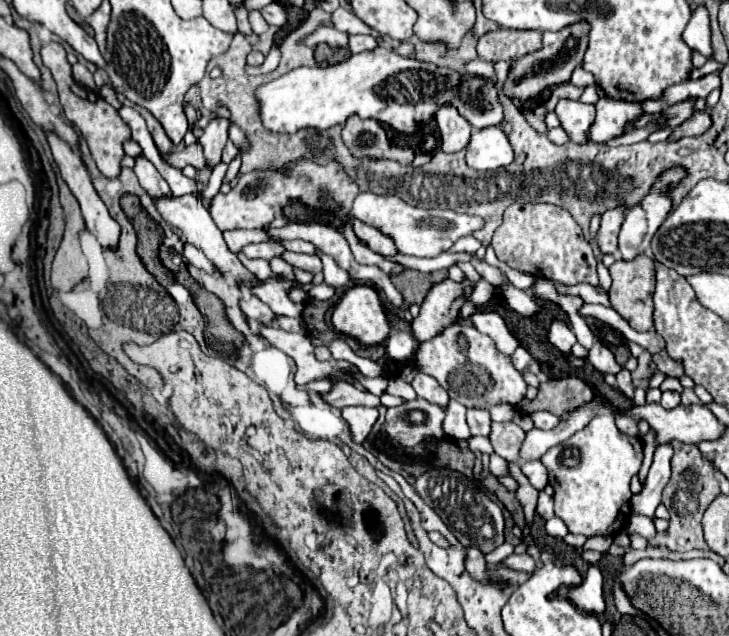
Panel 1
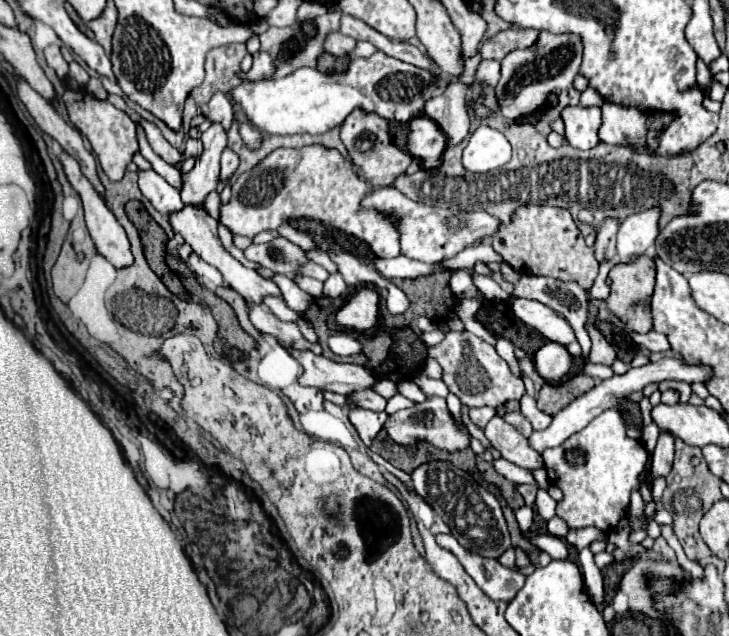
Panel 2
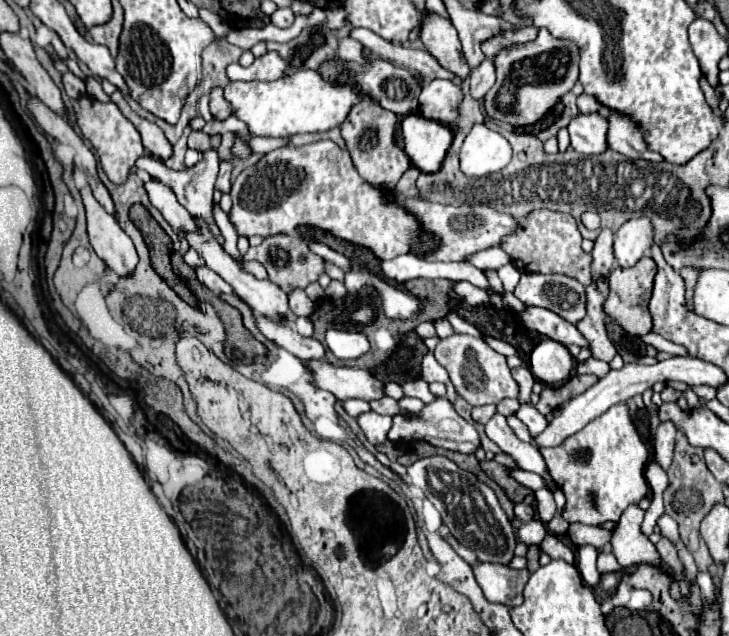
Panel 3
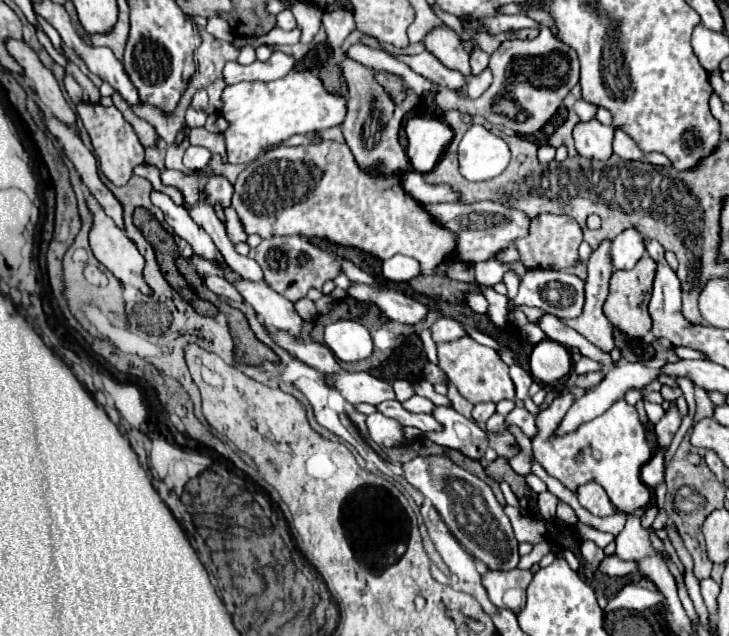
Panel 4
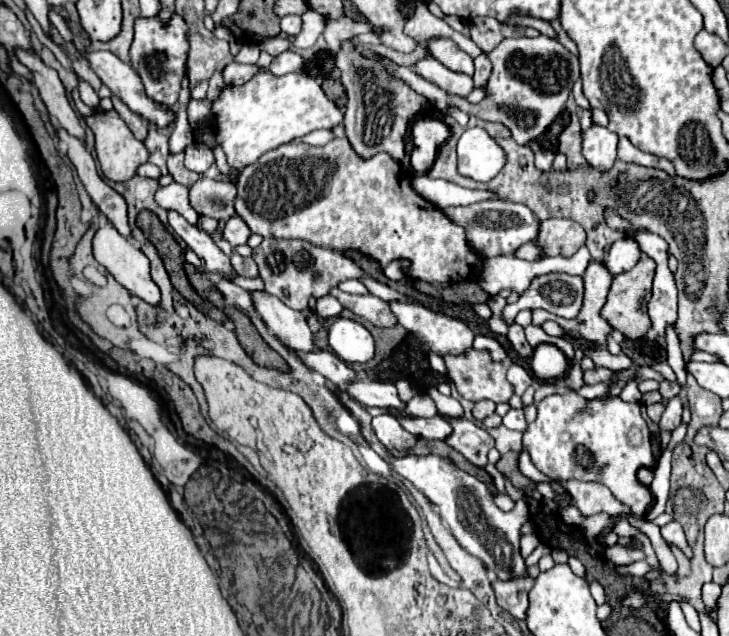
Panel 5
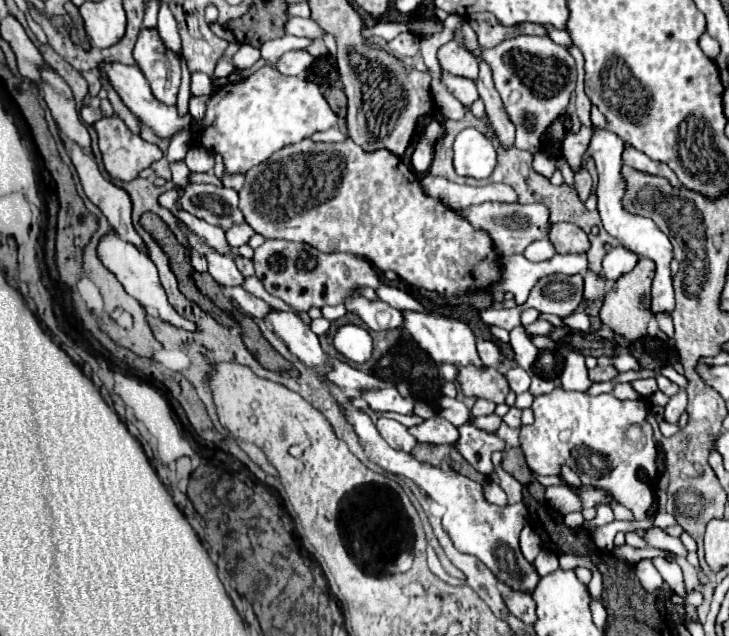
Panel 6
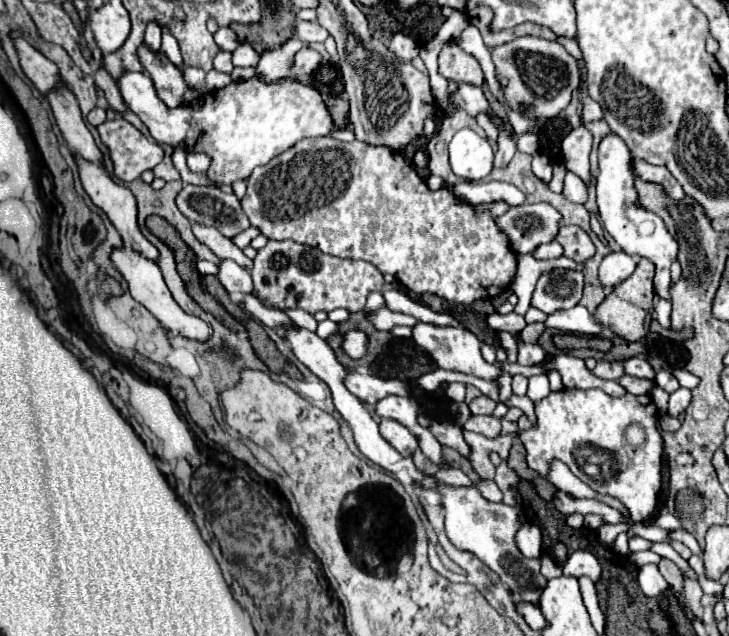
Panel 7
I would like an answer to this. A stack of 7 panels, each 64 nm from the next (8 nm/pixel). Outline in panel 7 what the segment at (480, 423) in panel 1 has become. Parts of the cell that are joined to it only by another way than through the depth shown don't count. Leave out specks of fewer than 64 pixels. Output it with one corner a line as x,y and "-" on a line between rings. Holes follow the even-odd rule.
480,396
480,398
474,398
470,404
468,404
470,412
472,414
492,414
492,410
496,408
496,402
486,398
486,396

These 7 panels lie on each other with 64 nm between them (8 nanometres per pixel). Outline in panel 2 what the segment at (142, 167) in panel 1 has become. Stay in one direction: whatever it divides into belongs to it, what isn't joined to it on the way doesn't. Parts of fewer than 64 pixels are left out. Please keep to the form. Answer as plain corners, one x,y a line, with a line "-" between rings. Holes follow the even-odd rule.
146,170
140,174
140,190
150,200
150,204
164,216
170,216
172,212
180,212
184,208
180,194
174,186
170,186
160,174
154,170

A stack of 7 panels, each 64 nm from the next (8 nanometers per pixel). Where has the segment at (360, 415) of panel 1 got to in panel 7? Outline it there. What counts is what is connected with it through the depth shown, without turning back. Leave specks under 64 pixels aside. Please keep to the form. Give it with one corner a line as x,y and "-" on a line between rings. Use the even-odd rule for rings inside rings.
382,420
380,422
380,434
384,440
388,440
402,456
412,456
414,450
418,448
416,438
410,434
408,428
404,428
402,424
394,422
394,420

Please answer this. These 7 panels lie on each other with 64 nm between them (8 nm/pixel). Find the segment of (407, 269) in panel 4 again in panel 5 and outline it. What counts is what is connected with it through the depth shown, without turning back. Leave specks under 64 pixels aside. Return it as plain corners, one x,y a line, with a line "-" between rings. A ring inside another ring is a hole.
392,262
389,264
384,270
383,273
385,274
386,278
390,278
390,280
402,280
404,278
404,264
402,262

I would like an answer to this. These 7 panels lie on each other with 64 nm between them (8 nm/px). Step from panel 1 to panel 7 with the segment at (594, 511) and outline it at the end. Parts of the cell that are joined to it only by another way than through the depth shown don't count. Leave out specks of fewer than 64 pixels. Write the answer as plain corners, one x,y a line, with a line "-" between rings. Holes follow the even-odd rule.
564,388
560,392
548,394
544,400
540,400
536,404
536,416
538,416
538,426
520,434
520,440
528,452
528,456
526,456
528,466
532,470
546,476
550,462
554,458
562,460
592,490
596,490
600,494
608,494
612,498
618,498
628,508
634,522
648,522
652,518
656,504
658,504
658,494
662,490
664,440
656,426
658,408
650,394
644,394
644,396
624,394
620,398
614,398
598,388
592,388
592,390
-
634,424
636,424
634,430
638,430
638,434
640,434
638,438
634,438
630,432

